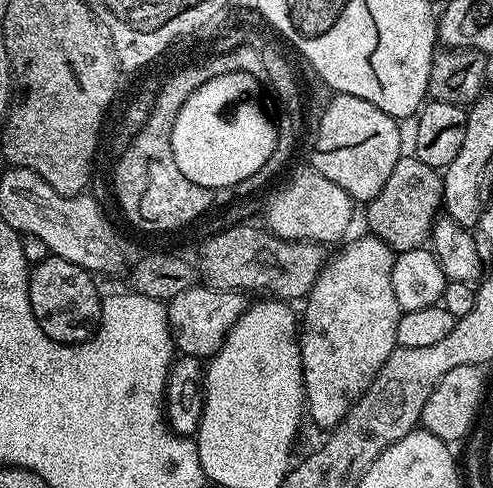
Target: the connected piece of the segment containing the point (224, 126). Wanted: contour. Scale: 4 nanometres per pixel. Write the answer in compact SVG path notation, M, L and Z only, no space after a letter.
M223 73L220 77L209 79L209 83L187 97L177 115L177 123L173 123L171 140L173 159L177 159L177 167L181 167L185 179L193 179L193 183L212 191L226 191L231 185L241 183L241 179L249 179L260 172L270 162L277 140L277 125L273 117L263 110L259 90L260 83L248 73Z

